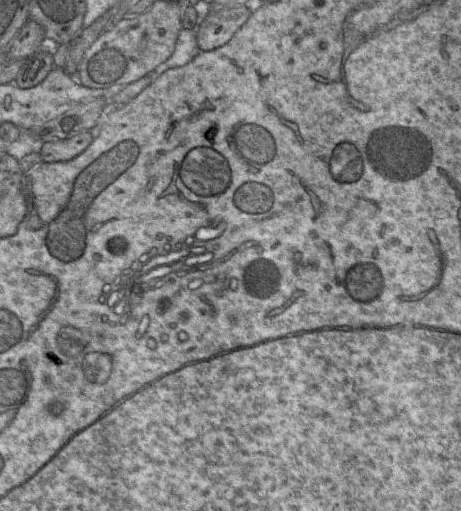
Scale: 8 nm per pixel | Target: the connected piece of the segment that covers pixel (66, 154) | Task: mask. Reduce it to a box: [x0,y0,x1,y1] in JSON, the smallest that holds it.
[39,132,93,162]

